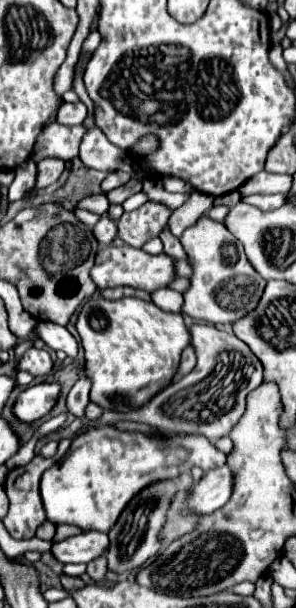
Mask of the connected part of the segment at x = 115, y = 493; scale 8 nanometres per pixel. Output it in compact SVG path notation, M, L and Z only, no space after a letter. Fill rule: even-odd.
M98 427L76 437L72 443L72 453L42 475L40 493L48 521L54 525L76 525L82 531L110 531L130 499L156 481L172 479L194 465L210 471L226 463L226 455L200 435L130 433L116 427Z

